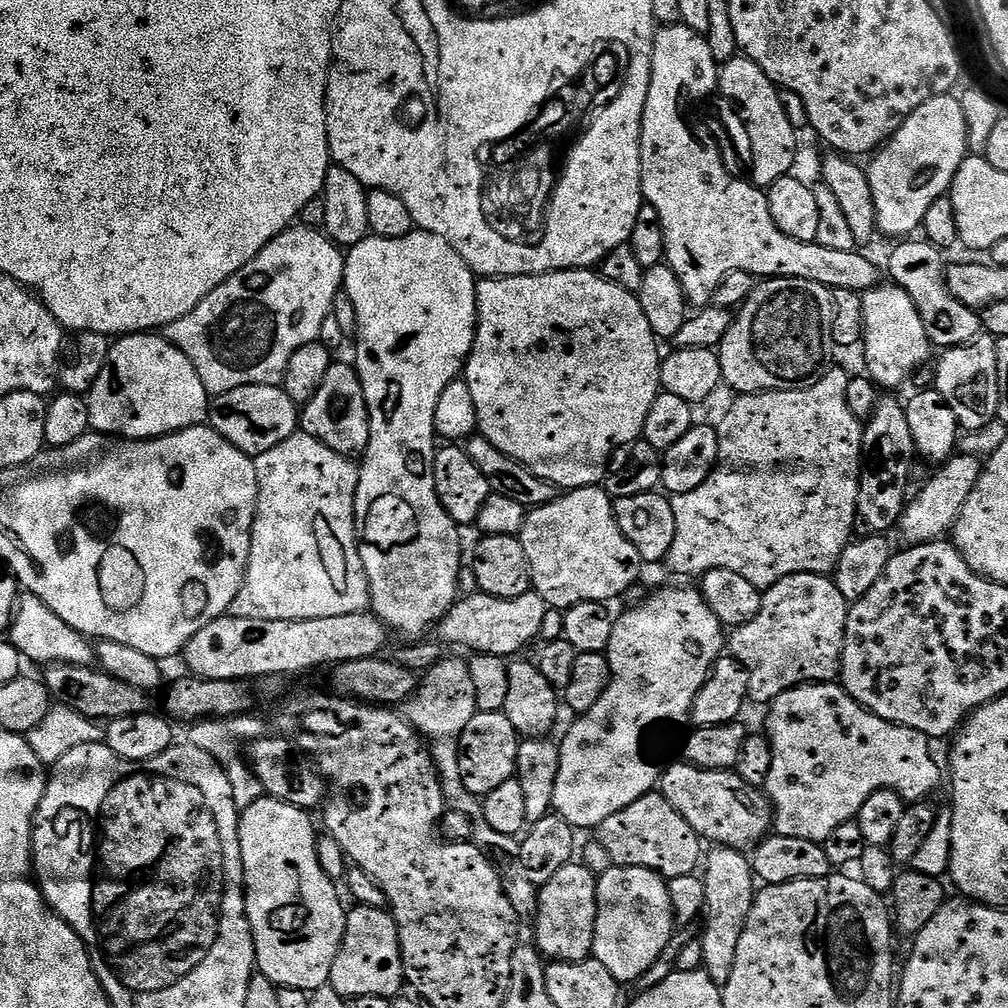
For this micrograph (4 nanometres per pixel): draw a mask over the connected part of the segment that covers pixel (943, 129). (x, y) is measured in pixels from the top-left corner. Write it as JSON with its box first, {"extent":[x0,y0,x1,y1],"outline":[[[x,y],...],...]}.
{"extent":[866,95,969,238],"outline":[[[955,95],[935,96],[930,102],[922,102],[906,122],[871,157],[872,165],[867,165],[866,171],[870,190],[874,194],[874,210],[876,211],[876,226],[881,233],[896,238],[908,238],[912,232],[923,225],[926,210],[930,210],[934,198],[945,195],[952,187],[952,179],[958,174],[958,166],[962,166],[965,156],[969,155],[968,127],[966,114],[962,114],[962,106]]]}

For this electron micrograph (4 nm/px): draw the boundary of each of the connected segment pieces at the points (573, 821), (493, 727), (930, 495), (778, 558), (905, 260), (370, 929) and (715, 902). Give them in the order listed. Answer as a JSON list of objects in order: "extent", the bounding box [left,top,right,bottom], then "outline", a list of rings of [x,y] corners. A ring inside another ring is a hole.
[{"extent":[552,587,726,830],"outline":[[[695,587],[692,588],[664,588],[661,592],[656,592],[653,596],[645,598],[641,604],[633,606],[629,612],[624,612],[621,616],[617,615],[612,621],[612,633],[610,634],[610,646],[606,653],[608,657],[608,665],[610,666],[610,676],[608,685],[602,690],[602,696],[594,702],[594,706],[590,706],[588,712],[583,713],[568,728],[564,740],[559,741],[560,745],[560,761],[558,762],[558,782],[554,782],[554,798],[552,806],[555,815],[566,818],[566,822],[570,822],[570,826],[577,830],[594,830],[602,822],[606,822],[606,818],[610,818],[610,814],[618,814],[618,810],[626,810],[626,806],[630,806],[634,802],[638,802],[638,798],[647,796],[660,783],[660,774],[665,767],[666,759],[664,755],[668,752],[668,747],[672,744],[672,739],[676,736],[676,727],[679,724],[688,724],[692,714],[692,703],[698,694],[698,690],[702,690],[702,686],[708,680],[712,668],[717,660],[720,659],[726,648],[726,628],[720,623],[720,619],[714,614],[714,610],[710,610],[710,606],[704,601],[704,595]]]},{"extent":[460,711,521,798],"outline":[[[477,711],[466,730],[460,735],[460,780],[466,786],[470,794],[478,798],[486,797],[490,790],[498,790],[502,782],[513,779],[516,774],[518,762],[518,750],[520,749],[521,737],[510,726],[510,718],[506,718],[503,712]]]},{"extent":[898,454,982,545],"outline":[[[953,454],[937,468],[940,469],[925,482],[924,489],[917,496],[915,493],[904,505],[898,533],[900,532],[901,538],[905,540],[903,542],[905,545],[931,544],[934,540],[945,539],[953,531],[962,506],[966,506],[966,498],[970,498],[978,482],[982,471],[982,460],[979,456]]]},{"extent":[666,366,862,590],"outline":[[[836,366],[829,367],[825,374],[814,386],[806,390],[790,390],[789,392],[750,392],[737,395],[730,414],[723,419],[718,434],[718,458],[716,468],[698,486],[698,490],[690,490],[690,494],[672,496],[672,509],[674,510],[674,543],[670,546],[670,554],[666,567],[676,576],[696,576],[703,578],[710,570],[730,570],[746,578],[755,588],[765,590],[774,586],[787,575],[806,574],[825,575],[835,569],[842,550],[853,539],[856,526],[856,507],[858,506],[858,482],[860,481],[860,447],[862,446],[861,417],[850,410],[846,402],[849,373],[844,373]]]},{"extent":[888,238,982,349],"outline":[[[908,238],[888,256],[888,272],[891,283],[906,290],[922,318],[922,326],[926,326],[929,345],[937,349],[957,348],[968,344],[982,332],[982,316],[979,311],[968,308],[954,294],[944,287],[944,269],[941,249],[935,248],[920,238]]]},{"extent":[330,904,406,998],"outline":[[[361,904],[353,909],[348,912],[344,941],[338,950],[338,958],[334,958],[330,987],[338,990],[338,994],[345,998],[395,998],[401,995],[406,981],[400,953],[400,928],[396,925],[396,919],[392,917],[391,911],[383,908],[371,908]]]},{"extent":[699,846,754,985],"outline":[[[716,846],[711,849],[712,853],[707,853],[702,864],[702,879],[704,882],[704,936],[699,937],[704,955],[703,971],[713,980],[715,984],[723,985],[730,982],[730,970],[734,970],[734,954],[738,950],[738,938],[742,938],[744,923],[748,920],[748,915],[752,909],[754,899],[754,873],[752,871],[752,861],[739,848],[726,848]]]}]

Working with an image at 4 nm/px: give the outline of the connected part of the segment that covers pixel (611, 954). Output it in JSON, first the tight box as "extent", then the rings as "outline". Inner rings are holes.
{"extent":[592,866,674,982],"outline":[[[619,866],[607,868],[605,872],[599,873],[596,881],[596,929],[594,930],[594,942],[592,943],[592,956],[598,962],[602,962],[602,966],[606,966],[606,970],[610,970],[610,974],[614,974],[616,980],[621,982],[627,982],[627,980],[632,980],[632,982],[639,981],[640,976],[646,974],[646,970],[650,970],[650,966],[654,966],[654,962],[658,962],[662,950],[666,950],[666,946],[672,941],[673,935],[674,917],[672,915],[672,903],[668,893],[668,881],[663,876],[659,876],[654,870],[621,868]]]}

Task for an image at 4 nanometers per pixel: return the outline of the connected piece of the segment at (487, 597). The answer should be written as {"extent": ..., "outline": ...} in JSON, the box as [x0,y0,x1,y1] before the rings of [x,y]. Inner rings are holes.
{"extent":[435,590,550,658],"outline":[[[479,590],[473,593],[473,596],[461,595],[436,625],[435,639],[443,645],[457,644],[469,648],[472,654],[485,652],[512,658],[523,653],[520,651],[543,630],[544,619],[550,615],[548,603],[534,590],[518,594],[518,598],[498,598]]]}

